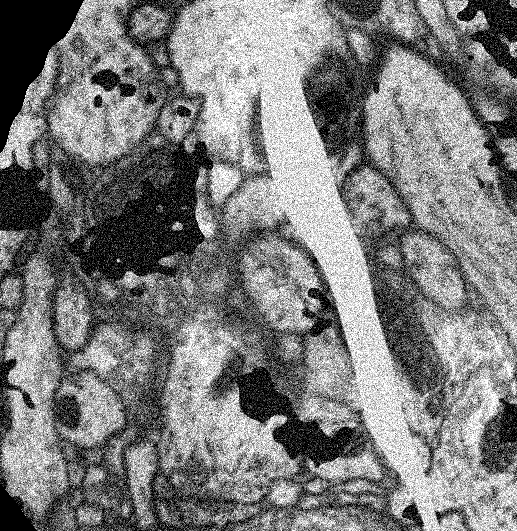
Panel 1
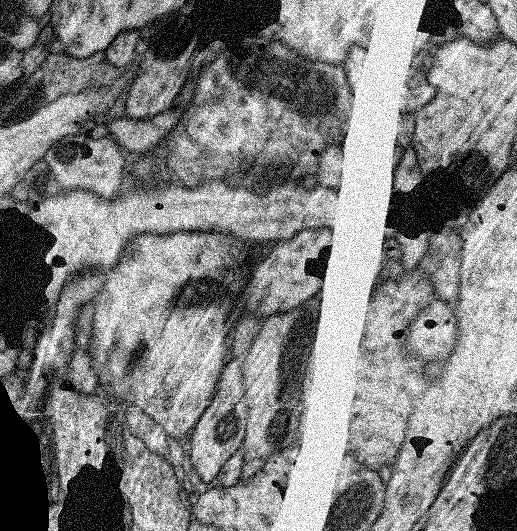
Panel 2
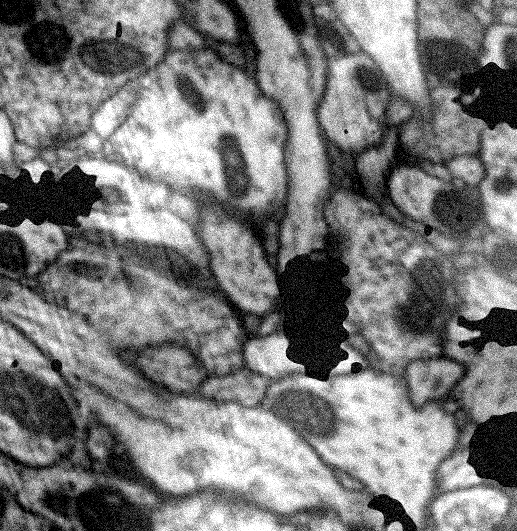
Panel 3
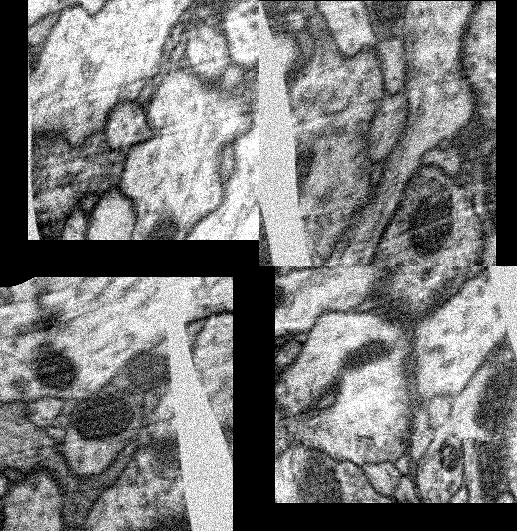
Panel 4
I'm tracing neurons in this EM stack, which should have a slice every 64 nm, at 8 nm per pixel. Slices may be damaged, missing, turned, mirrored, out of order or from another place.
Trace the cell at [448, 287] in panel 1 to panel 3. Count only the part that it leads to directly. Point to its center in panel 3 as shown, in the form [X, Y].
[169, 366]

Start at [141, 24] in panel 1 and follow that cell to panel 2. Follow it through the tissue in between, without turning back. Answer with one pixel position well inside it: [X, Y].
[473, 20]

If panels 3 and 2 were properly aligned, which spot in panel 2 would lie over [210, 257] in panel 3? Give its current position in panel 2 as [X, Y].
[280, 313]

